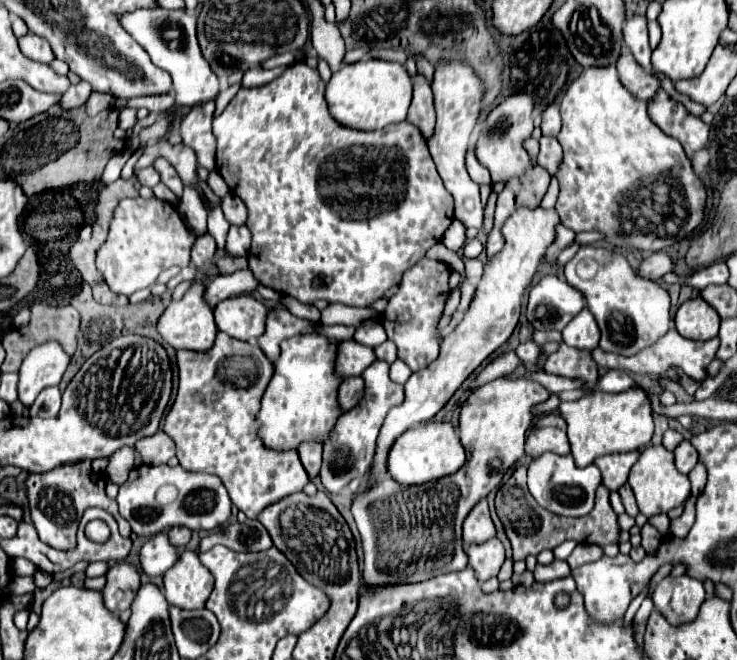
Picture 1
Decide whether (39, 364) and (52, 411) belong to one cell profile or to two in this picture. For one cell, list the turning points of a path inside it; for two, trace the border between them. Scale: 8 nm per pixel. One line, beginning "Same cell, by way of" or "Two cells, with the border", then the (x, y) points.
Two cells, with the border (30, 408), (31, 404), (34, 403), (34, 401), (36, 400), (36, 397), (38, 397), (38, 395), (46, 387), (58, 386)

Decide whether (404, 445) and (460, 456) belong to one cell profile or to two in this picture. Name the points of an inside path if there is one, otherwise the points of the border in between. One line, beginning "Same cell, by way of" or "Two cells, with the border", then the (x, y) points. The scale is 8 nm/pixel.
Same cell, by way of (433, 447)

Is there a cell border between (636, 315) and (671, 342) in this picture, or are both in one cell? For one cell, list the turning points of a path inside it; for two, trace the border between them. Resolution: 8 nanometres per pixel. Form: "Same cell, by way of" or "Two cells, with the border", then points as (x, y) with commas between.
Two cells, with the border (599, 346), (600, 349), (610, 353), (632, 356), (643, 351), (646, 347), (651, 347), (654, 343), (657, 343), (658, 339), (666, 335), (673, 324)

